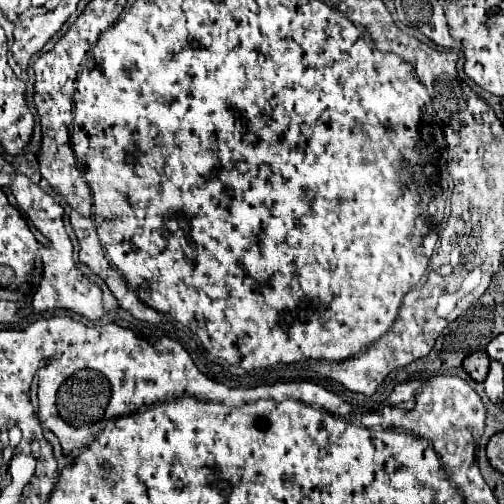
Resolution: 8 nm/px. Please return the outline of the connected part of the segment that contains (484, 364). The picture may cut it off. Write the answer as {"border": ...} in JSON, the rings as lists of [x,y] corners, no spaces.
{"border":[[[473,353],[463,361],[463,369],[475,379],[475,381],[485,381],[489,373],[489,355],[487,353]]]}

